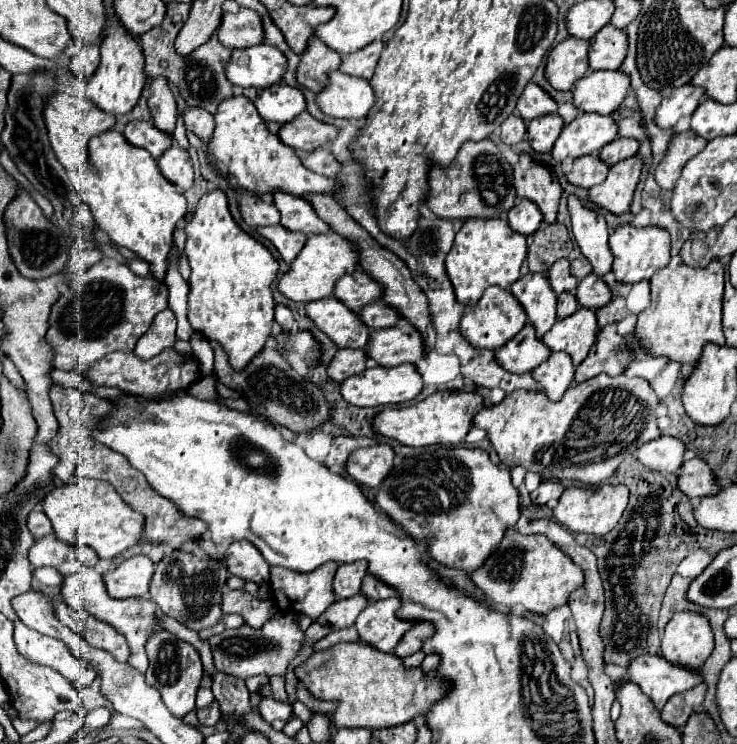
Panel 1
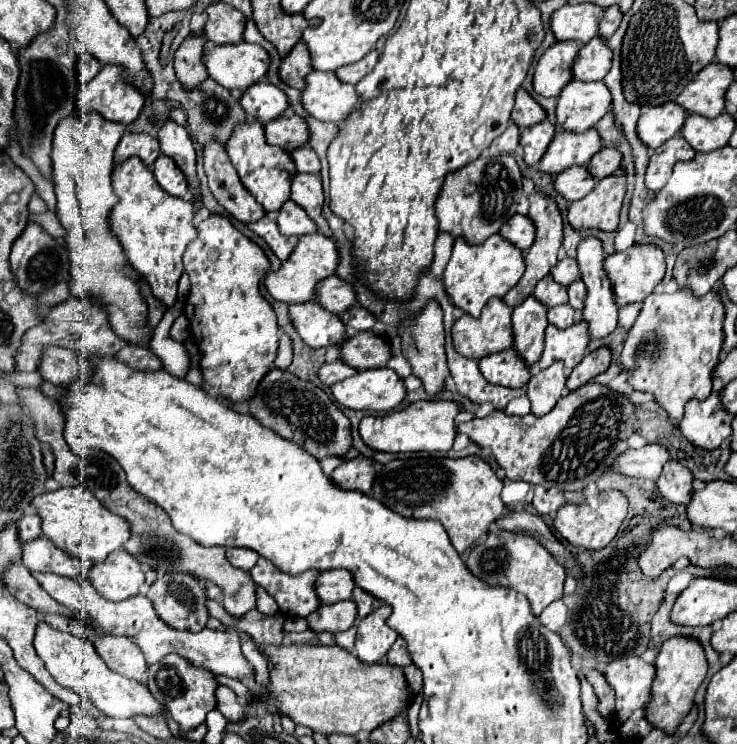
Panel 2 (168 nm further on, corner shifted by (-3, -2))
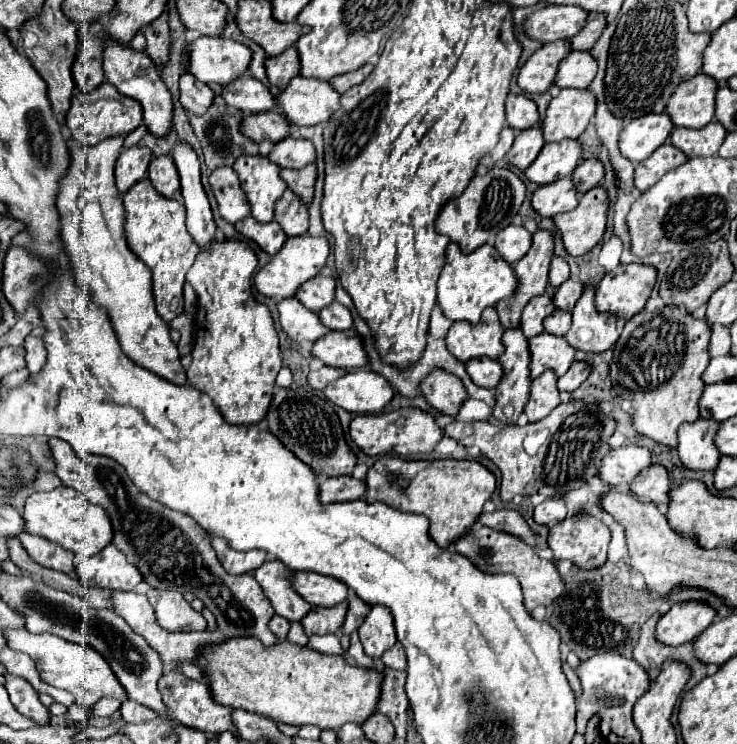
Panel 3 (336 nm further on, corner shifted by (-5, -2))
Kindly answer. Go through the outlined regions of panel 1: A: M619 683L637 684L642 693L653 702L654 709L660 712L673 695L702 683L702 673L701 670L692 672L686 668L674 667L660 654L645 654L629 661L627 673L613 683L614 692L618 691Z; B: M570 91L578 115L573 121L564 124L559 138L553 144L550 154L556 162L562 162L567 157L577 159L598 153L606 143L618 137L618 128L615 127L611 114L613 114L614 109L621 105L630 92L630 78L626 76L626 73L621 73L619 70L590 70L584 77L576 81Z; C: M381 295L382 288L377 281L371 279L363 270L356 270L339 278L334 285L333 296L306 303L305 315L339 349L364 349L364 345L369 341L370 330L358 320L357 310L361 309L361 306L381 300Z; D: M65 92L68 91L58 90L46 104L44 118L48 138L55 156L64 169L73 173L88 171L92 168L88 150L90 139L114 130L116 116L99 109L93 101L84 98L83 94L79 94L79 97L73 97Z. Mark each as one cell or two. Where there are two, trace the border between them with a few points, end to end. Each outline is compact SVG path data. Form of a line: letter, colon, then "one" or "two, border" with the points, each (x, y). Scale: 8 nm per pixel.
A: one
B: two, border (578, 112), (596, 112), (610, 116)
C: two, border (333, 296), (345, 305), (356, 312)
D: one

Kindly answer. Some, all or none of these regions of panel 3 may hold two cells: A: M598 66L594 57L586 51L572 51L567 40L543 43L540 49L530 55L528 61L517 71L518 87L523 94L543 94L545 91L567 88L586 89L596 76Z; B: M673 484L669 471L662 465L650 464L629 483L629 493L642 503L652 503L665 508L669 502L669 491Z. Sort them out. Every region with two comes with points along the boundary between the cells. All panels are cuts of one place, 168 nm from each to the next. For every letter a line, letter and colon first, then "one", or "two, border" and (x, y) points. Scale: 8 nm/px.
A: two, border (570, 49), (557, 64), (557, 71), (554, 75), (555, 88)
B: one

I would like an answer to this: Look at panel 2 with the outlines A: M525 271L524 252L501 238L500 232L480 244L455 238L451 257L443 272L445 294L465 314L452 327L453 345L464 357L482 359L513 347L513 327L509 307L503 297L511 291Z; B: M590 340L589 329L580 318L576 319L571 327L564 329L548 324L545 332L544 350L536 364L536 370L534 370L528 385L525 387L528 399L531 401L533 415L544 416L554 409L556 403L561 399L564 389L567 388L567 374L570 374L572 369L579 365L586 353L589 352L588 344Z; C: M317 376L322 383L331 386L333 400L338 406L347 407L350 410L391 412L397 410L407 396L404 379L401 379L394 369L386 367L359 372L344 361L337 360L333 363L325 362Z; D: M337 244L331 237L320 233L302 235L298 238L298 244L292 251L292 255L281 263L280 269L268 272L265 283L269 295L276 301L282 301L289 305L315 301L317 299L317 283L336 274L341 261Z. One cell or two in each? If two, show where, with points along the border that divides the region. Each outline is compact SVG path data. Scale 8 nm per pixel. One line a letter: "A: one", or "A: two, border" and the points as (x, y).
A: two, border (502, 298), (500, 296), (491, 297), (483, 305), (477, 317), (465, 314)
B: two, border (536, 369), (544, 368), (555, 361), (561, 361), (566, 374)
C: two, border (358, 372), (344, 378), (331, 386)
D: one

